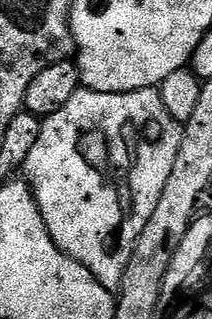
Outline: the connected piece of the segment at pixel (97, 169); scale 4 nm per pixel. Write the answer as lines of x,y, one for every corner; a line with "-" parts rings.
79,87
59,111
55,111
51,116
44,118
39,131
39,139
35,147
31,147
31,155
27,155
25,160
24,176
27,184
33,191
33,198
37,201
39,211
43,215
43,223
47,223
47,231
51,239
65,252
71,259
83,263
99,283
108,293
116,294
123,279
123,271
127,271
127,259
131,259
131,251
135,251
135,243
147,227
147,219
151,219
151,214
155,212
155,207
159,203
159,195
163,195
163,187
167,187
167,179
171,175
171,167
175,167
175,155
179,155
179,143
181,142
182,122
171,119
167,115
167,107
163,107
163,99
157,89
140,89
130,93
100,93
91,91
84,87

